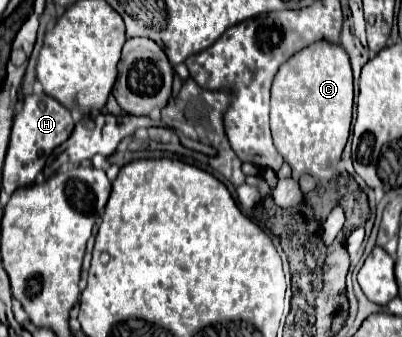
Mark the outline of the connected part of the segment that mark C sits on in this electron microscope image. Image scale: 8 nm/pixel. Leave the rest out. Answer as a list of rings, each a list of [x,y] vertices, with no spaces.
[[[318,40],[290,56],[272,82],[270,128],[276,150],[292,168],[292,178],[302,174],[328,182],[348,140],[353,120],[354,86],[350,58],[340,44]]]

